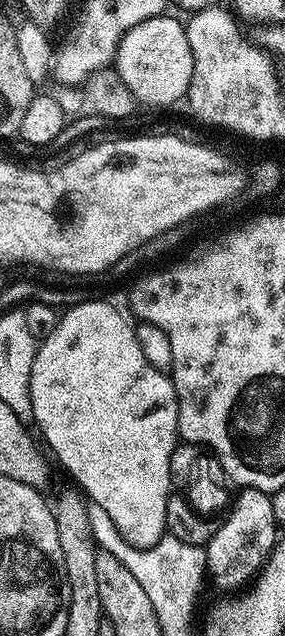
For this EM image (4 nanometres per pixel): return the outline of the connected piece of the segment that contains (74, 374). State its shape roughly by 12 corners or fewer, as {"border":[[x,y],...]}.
{"border":[[84,300],[31,364],[33,422],[122,537],[166,533],[177,393]]}

